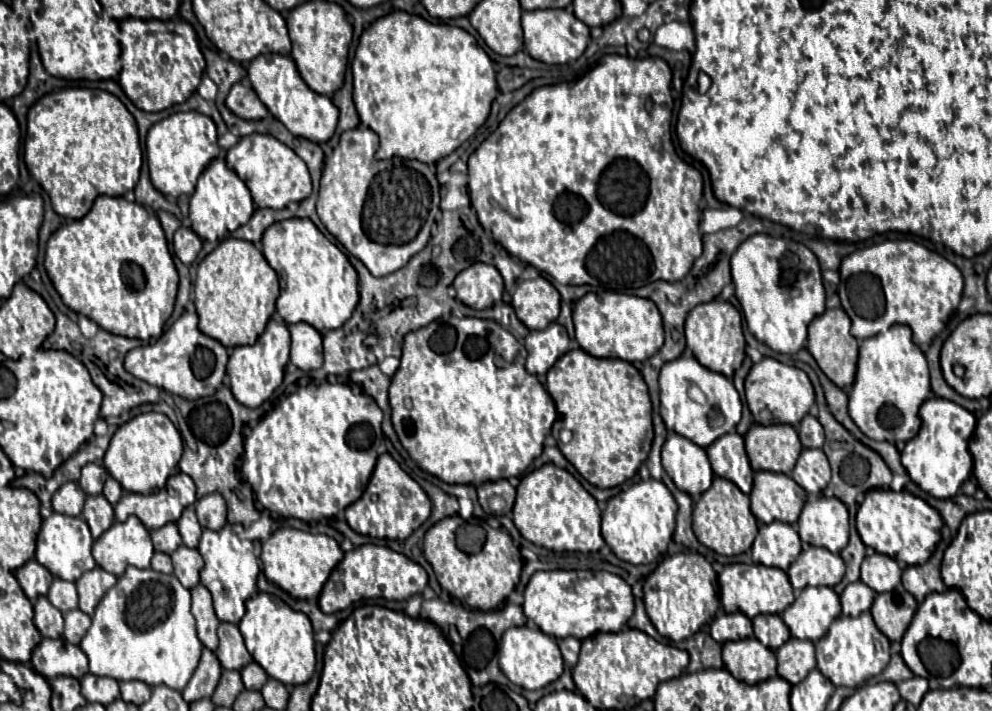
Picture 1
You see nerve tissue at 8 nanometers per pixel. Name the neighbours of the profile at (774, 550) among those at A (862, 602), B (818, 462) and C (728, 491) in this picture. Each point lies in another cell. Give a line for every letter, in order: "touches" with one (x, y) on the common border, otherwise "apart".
A: apart
B: apart
C: touches (754, 537)

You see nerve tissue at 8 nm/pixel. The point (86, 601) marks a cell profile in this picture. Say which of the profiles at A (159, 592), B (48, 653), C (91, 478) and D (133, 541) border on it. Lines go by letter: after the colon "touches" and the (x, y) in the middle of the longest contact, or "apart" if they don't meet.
A: touches (104, 595)
B: apart
C: apart
D: touches (107, 571)

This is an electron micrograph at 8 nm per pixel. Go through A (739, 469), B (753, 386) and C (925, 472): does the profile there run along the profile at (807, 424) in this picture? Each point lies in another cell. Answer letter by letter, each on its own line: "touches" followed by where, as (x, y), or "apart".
A: apart
B: touches (802, 419)
C: apart

